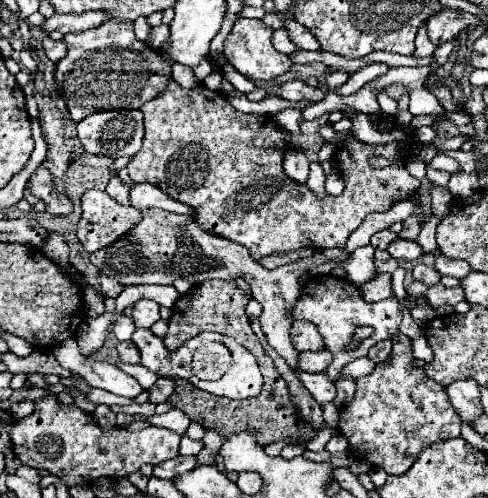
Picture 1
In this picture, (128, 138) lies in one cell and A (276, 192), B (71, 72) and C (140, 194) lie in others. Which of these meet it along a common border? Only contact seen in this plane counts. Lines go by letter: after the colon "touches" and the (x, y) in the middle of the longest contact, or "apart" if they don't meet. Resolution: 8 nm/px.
A: touches (143, 132)
B: touches (107, 110)
C: apart

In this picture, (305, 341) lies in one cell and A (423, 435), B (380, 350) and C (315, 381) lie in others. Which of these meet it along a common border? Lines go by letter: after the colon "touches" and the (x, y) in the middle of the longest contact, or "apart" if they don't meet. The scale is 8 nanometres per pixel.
A: apart
B: apart
C: apart

